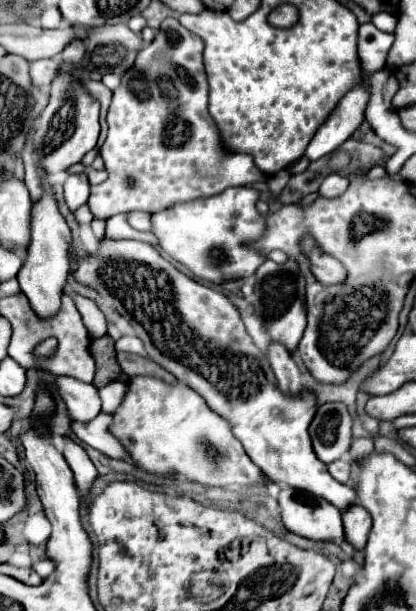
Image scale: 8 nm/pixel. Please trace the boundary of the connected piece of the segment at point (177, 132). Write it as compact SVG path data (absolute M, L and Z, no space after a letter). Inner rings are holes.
M177 18L163 20L161 34L137 54L133 68L123 74L121 86L113 92L113 102L107 114L109 134L101 148L109 178L99 186L91 186L89 198L95 218L109 220L115 214L133 210L155 214L167 210L167 206L175 206L175 202L191 202L195 198L215 196L229 186L247 186L266 180L251 156L229 152L223 146L219 128L207 110L207 96L209 84L203 66L203 40L183 28ZM129 176L135 180L133 186L127 184Z

